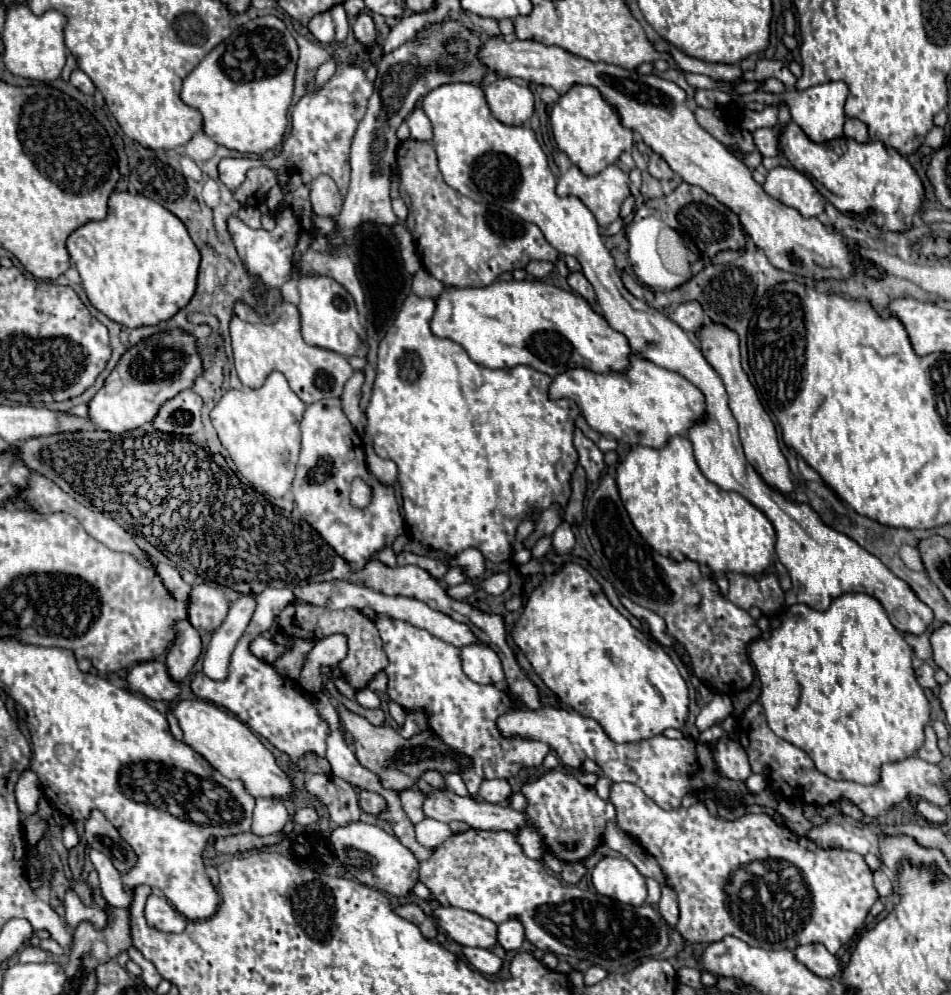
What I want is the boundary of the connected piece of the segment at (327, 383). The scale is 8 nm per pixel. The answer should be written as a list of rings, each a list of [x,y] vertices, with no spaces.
[[[244,301],[234,305],[232,321],[230,321],[230,337],[232,337],[232,351],[234,351],[234,367],[236,373],[246,387],[260,387],[268,373],[280,371],[288,379],[292,391],[304,401],[314,403],[326,397],[338,397],[346,379],[352,375],[352,367],[348,365],[346,357],[338,355],[336,351],[322,349],[316,345],[308,345],[300,335],[300,315],[296,305],[288,301],[278,301],[272,313],[260,315],[254,307]]]

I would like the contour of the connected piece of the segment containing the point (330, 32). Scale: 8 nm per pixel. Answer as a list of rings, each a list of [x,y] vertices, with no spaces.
[[[328,11],[322,13],[322,15],[316,15],[308,23],[308,29],[316,37],[316,41],[320,41],[322,45],[330,45],[334,41],[334,23],[332,23]]]

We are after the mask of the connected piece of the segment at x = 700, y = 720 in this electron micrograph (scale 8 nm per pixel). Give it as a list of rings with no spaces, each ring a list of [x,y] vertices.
[[[716,695],[696,717],[696,727],[700,731],[712,727],[716,721],[722,721],[724,717],[728,717],[732,713],[732,701],[726,695]]]

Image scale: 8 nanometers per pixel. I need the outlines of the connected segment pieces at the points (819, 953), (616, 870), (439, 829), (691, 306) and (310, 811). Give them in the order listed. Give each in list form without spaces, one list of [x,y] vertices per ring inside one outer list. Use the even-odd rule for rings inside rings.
[[[816,943],[816,945],[798,945],[794,949],[794,957],[796,957],[796,961],[806,965],[818,977],[830,979],[830,977],[836,977],[840,973],[838,959],[834,955],[830,955],[826,951],[826,947],[822,947],[820,943]]]
[[[604,857],[592,871],[592,883],[598,893],[620,903],[640,907],[646,901],[644,875],[624,857]]]
[[[424,819],[416,825],[416,839],[424,847],[438,847],[452,835],[450,827],[446,823],[440,823],[436,819]]]
[[[688,301],[678,305],[676,309],[666,309],[666,311],[670,311],[668,317],[688,333],[696,333],[704,323],[704,309],[698,301]]]
[[[304,807],[294,815],[294,823],[298,823],[298,825],[310,825],[310,823],[316,823],[318,819],[320,817],[314,807]]]

